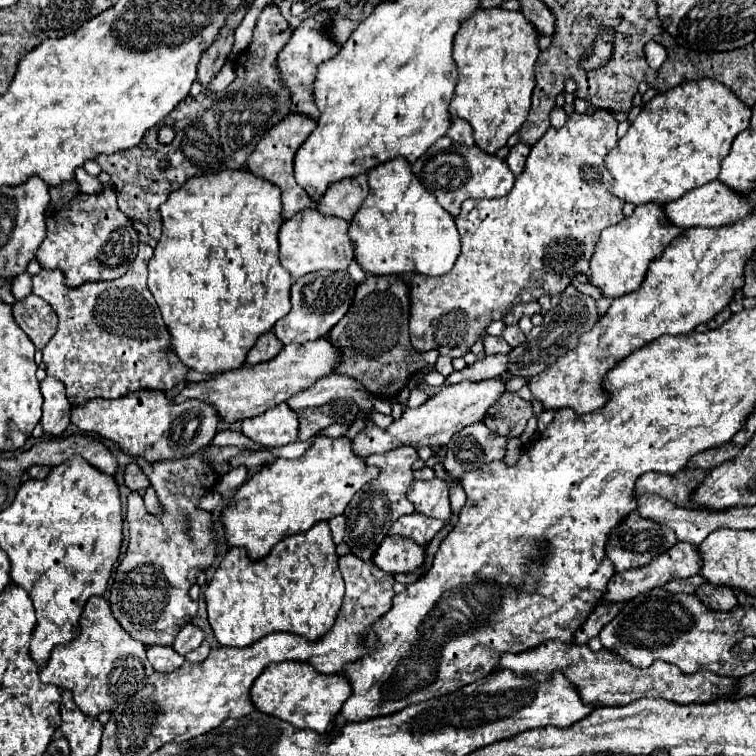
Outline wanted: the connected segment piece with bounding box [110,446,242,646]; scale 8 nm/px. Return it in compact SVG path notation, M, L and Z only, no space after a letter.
M208 446L182 460L158 464L138 460L140 468L150 478L164 512L162 516L152 516L146 512L142 496L136 491L128 496L126 520L130 528L130 544L110 586L110 610L118 624L122 624L122 628L144 646L170 646L180 628L196 616L198 602L190 598L188 590L196 584L196 576L202 570L208 570L216 558L210 514L198 510L196 502L210 490L210 486L216 484L216 474L210 466L224 464L238 453L242 453L242 448Z

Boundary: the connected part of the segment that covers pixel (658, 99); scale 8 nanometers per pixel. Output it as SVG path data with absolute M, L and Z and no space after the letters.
M708 78L656 94L640 110L626 136L618 140L616 152L606 156L606 168L614 178L610 192L634 206L648 202L664 206L692 188L712 182L732 140L748 128L750 114L750 108L730 88Z

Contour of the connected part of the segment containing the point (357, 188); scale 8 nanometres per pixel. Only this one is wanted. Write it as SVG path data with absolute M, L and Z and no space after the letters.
M366 174L334 182L322 200L318 202L318 212L326 216L338 216L342 220L352 220L364 198L368 196L368 178Z

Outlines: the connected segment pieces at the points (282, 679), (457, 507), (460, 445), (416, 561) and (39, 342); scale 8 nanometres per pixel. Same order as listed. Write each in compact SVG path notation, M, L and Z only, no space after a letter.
M282 662L270 664L258 676L250 688L250 700L260 712L272 714L280 720L294 724L294 728L314 730L316 734L326 734L340 712L342 704L350 696L350 686L342 674L318 674L310 664Z
M460 484L456 486L450 486L450 502L452 502L452 510L458 514L466 502L466 492Z
M482 422L470 424L452 436L446 446L444 470L456 480L470 470L482 468L482 464L502 460L506 454L506 440L494 436Z
M386 536L372 560L380 570L396 572L414 572L424 564L424 548L414 544L410 538Z
M30 294L22 302L16 302L12 310L14 310L16 322L26 332L26 336L34 342L36 350L42 350L56 332L58 318L54 310L34 294Z

